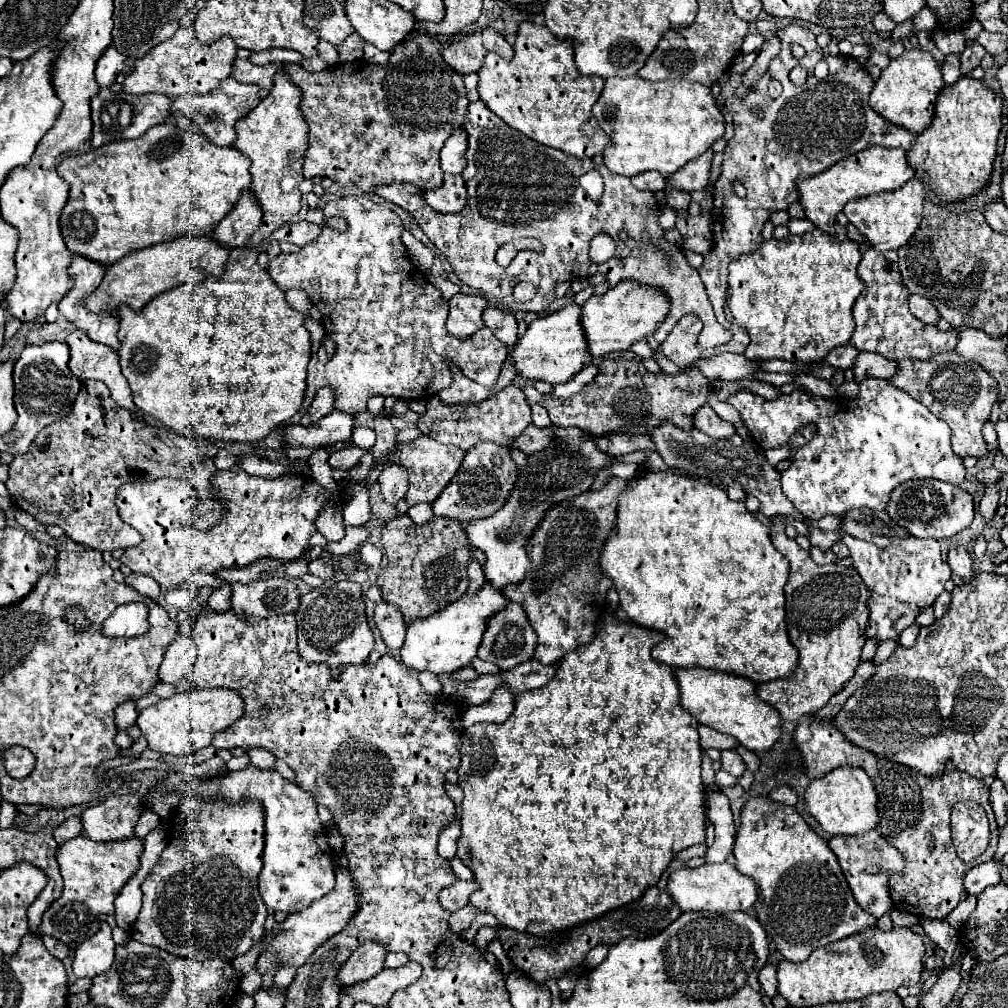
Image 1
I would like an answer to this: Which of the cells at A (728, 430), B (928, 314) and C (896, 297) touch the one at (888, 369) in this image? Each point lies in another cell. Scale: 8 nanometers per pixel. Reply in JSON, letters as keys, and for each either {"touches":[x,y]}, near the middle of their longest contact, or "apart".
{"A":"apart","B":"apart","C":{"touches":[880,354]}}

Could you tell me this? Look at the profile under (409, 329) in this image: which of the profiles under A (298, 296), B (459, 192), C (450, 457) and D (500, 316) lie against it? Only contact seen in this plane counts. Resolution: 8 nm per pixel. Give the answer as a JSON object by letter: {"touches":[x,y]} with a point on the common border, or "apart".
{"A":{"touches":[302,290]},"B":"apart","C":"apart","D":{"touches":[496,336]}}

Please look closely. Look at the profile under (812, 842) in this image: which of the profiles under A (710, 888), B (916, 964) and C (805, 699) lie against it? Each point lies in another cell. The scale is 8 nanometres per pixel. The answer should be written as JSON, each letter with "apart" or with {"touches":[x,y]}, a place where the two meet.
{"A":{"touches":[750,878]},"B":{"touches":[826,945]},"C":"apart"}

